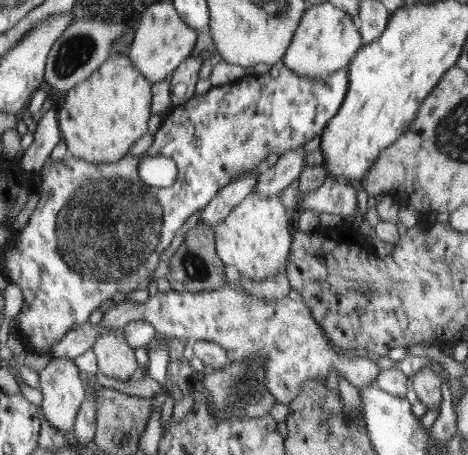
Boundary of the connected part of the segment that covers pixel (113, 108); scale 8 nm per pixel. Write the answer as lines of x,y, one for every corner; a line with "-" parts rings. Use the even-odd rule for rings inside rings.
127,52
110,55
87,79
67,92
57,122
61,138
75,159
94,164
117,162
147,133
152,104
150,81
134,67

